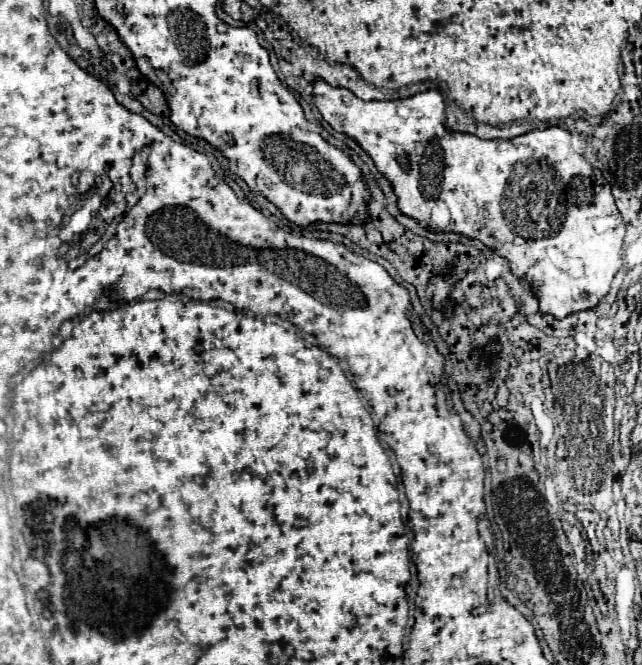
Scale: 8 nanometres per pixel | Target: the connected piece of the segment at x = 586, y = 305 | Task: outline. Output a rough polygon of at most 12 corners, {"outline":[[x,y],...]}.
{"outline":[[436,89],[314,105],[398,209],[480,239],[542,313],[596,307],[626,223],[548,127],[444,125]]}

